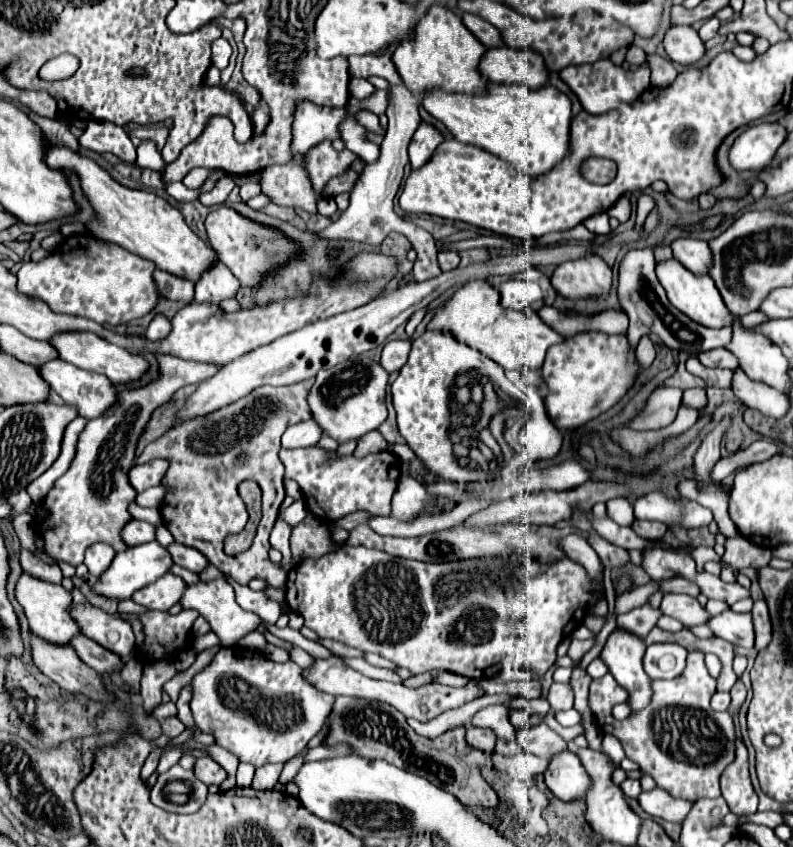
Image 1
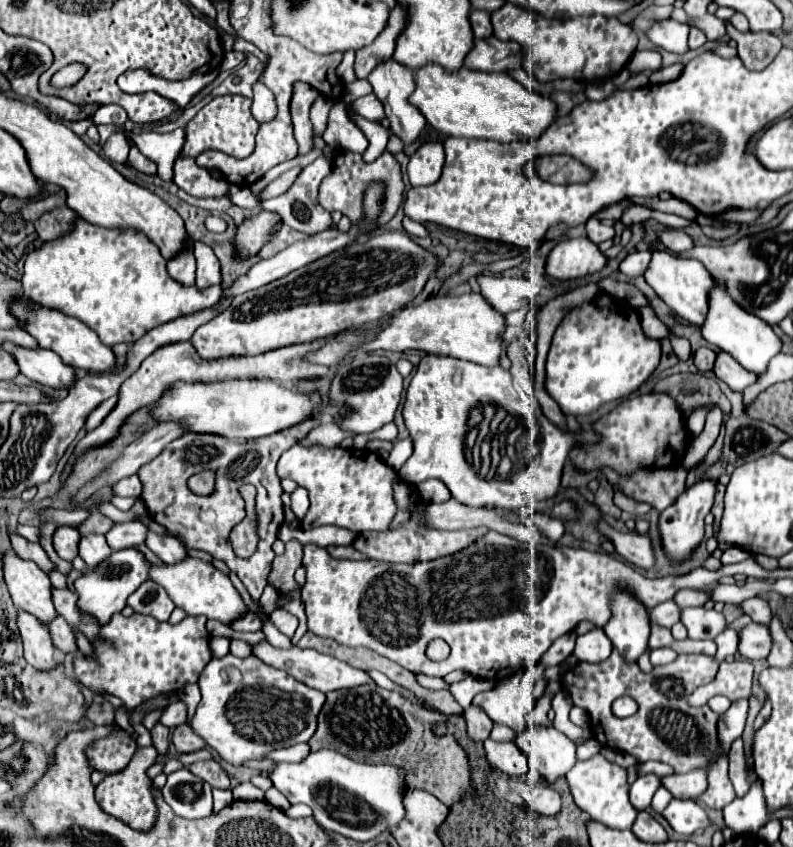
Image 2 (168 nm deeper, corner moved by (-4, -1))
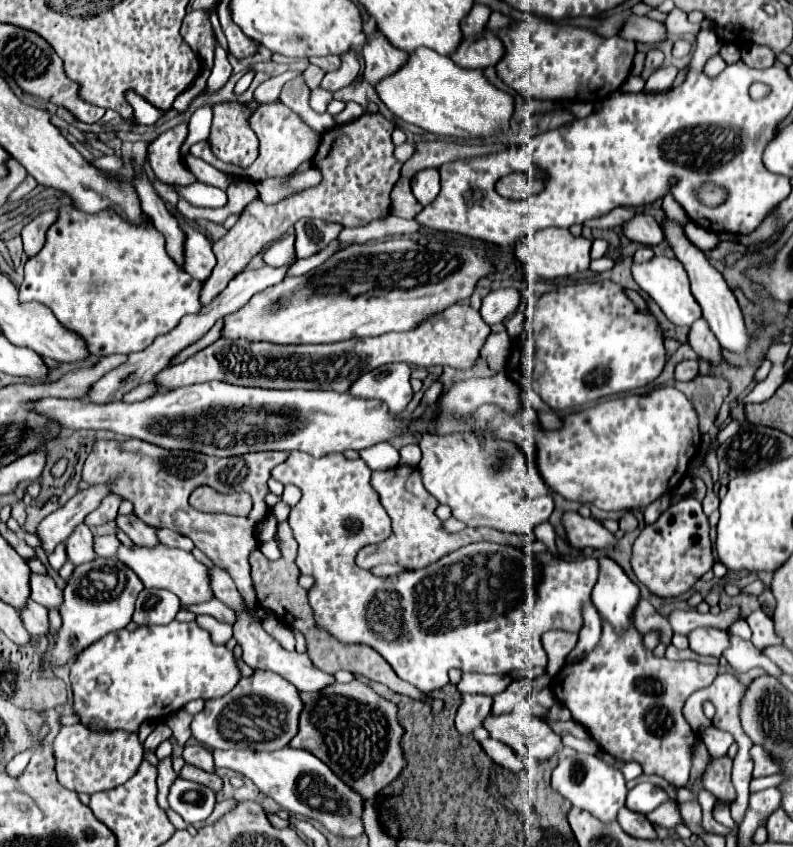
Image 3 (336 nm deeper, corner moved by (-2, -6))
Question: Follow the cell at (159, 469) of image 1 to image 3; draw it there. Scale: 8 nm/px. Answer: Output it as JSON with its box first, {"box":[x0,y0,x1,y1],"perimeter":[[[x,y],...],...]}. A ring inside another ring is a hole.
{"box":[84,494,122,526],"perimeter":[[[116,494],[106,496],[106,498],[100,502],[100,506],[98,506],[94,512],[90,512],[90,514],[86,516],[84,522],[86,522],[88,526],[100,526],[100,524],[106,524],[106,522],[116,520],[120,500],[122,500],[122,498],[116,496]]]}

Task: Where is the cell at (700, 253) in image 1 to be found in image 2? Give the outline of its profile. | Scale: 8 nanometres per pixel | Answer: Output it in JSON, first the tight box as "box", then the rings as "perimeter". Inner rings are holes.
{"box":[658,229,694,255],"perimeter":[[[664,229],[664,231],[658,233],[658,237],[660,237],[660,241],[662,241],[670,251],[674,251],[674,253],[678,253],[678,255],[694,247],[692,237],[686,235],[682,229],[668,229],[668,231]]]}

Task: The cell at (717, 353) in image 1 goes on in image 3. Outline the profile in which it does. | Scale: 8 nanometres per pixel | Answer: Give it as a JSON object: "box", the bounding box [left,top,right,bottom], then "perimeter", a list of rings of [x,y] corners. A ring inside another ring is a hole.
{"box":[674,360,698,382],"perimeter":[[[684,360],[674,370],[674,380],[678,382],[690,382],[698,374],[698,362],[696,360]]]}

